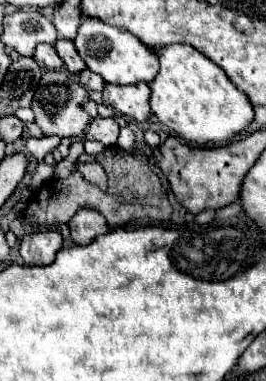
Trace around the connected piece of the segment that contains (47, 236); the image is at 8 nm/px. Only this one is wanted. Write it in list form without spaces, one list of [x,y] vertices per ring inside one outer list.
[[[58,231],[28,233],[20,241],[20,255],[26,265],[50,265],[62,247],[62,235]]]

